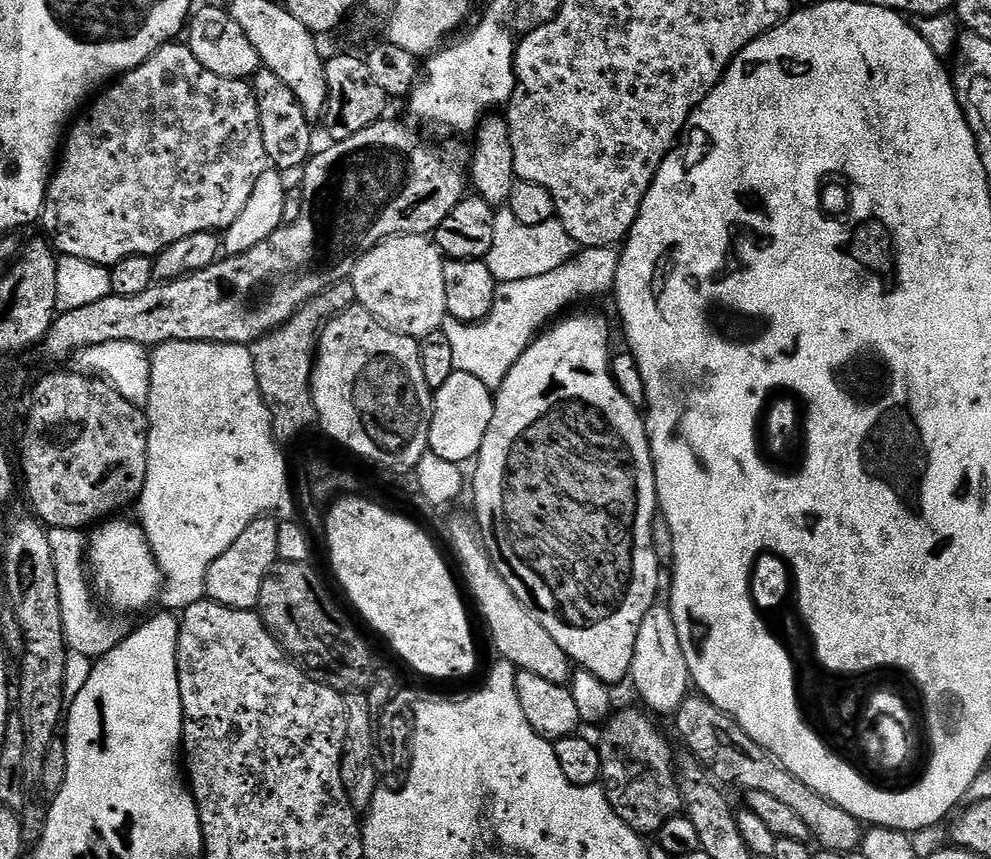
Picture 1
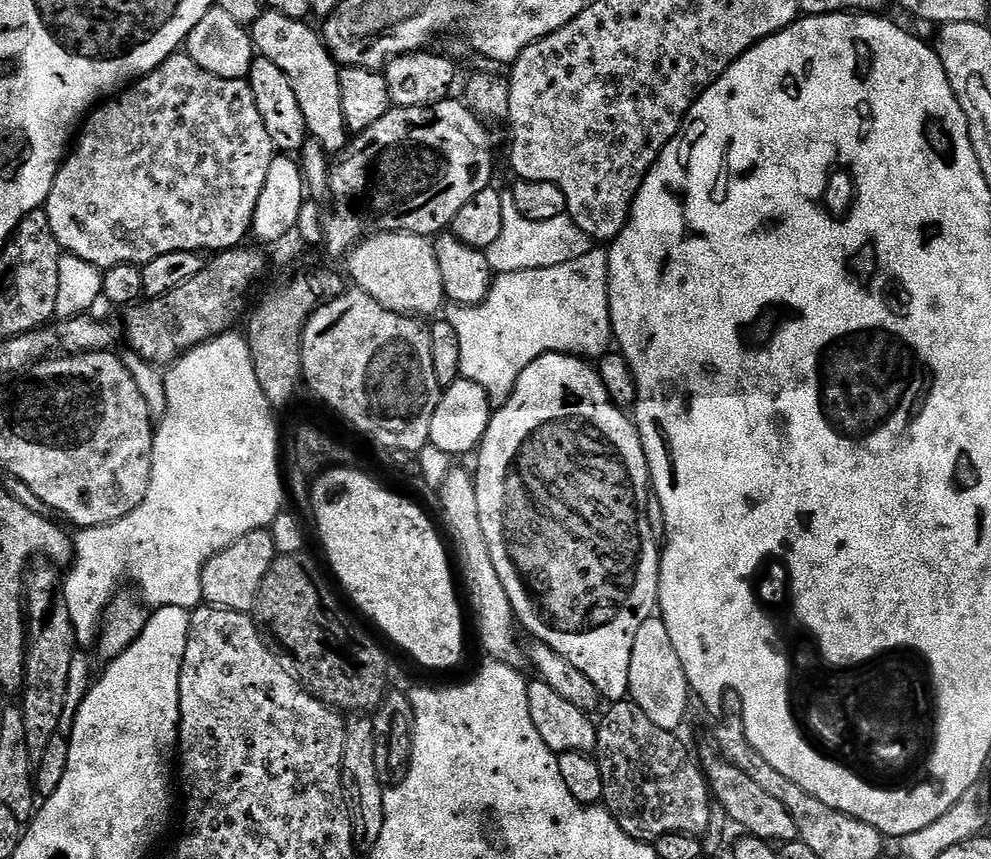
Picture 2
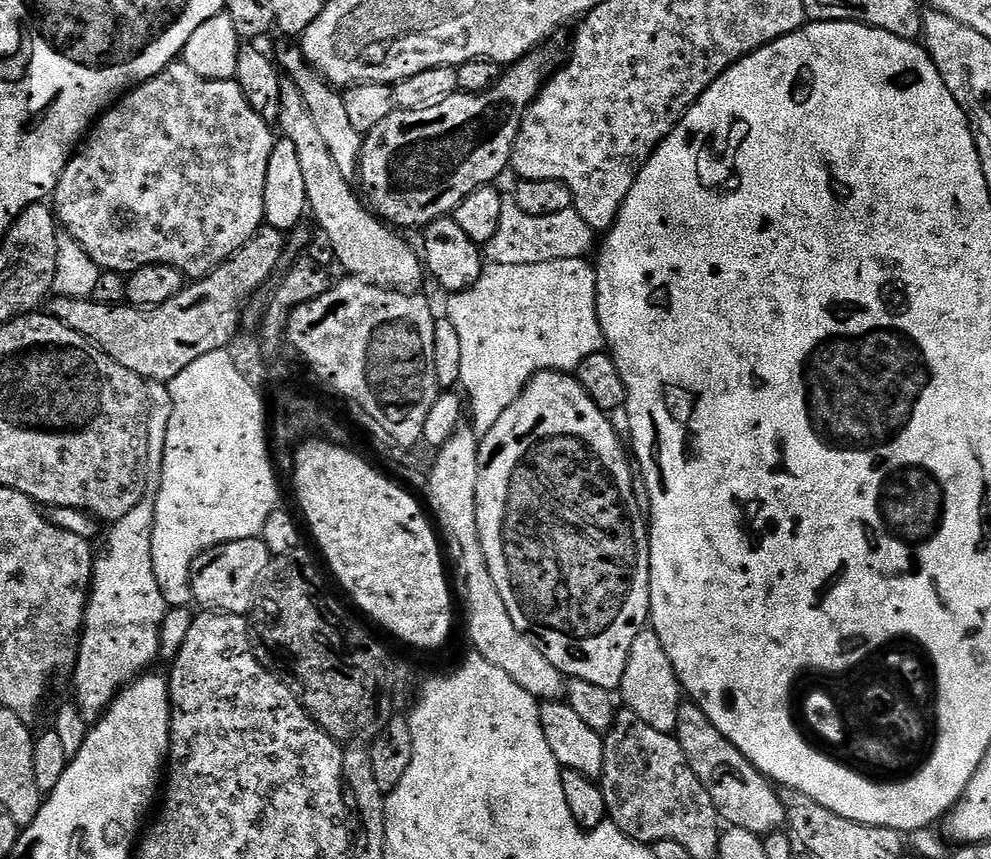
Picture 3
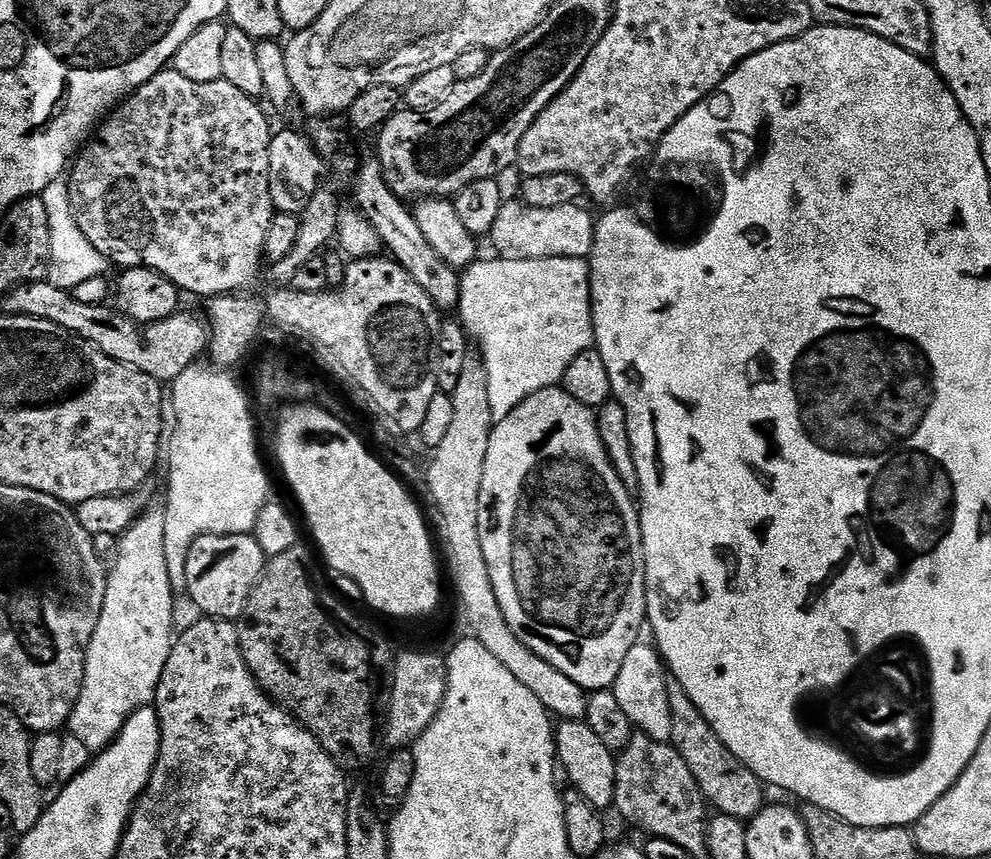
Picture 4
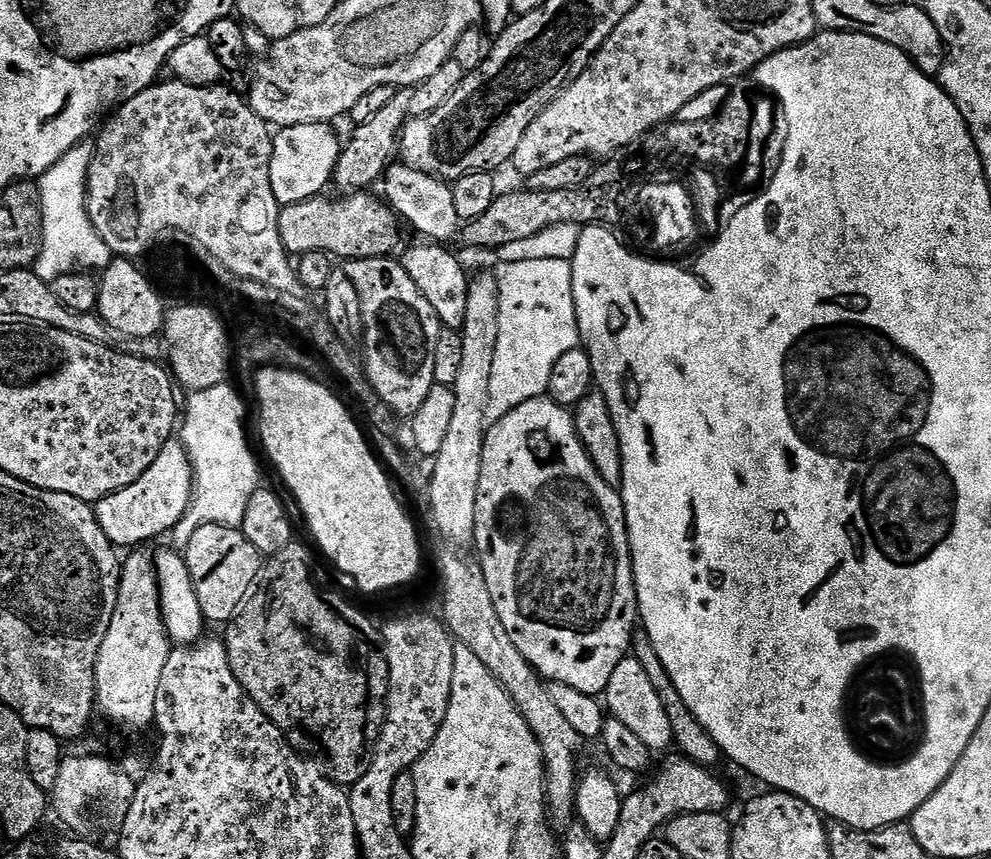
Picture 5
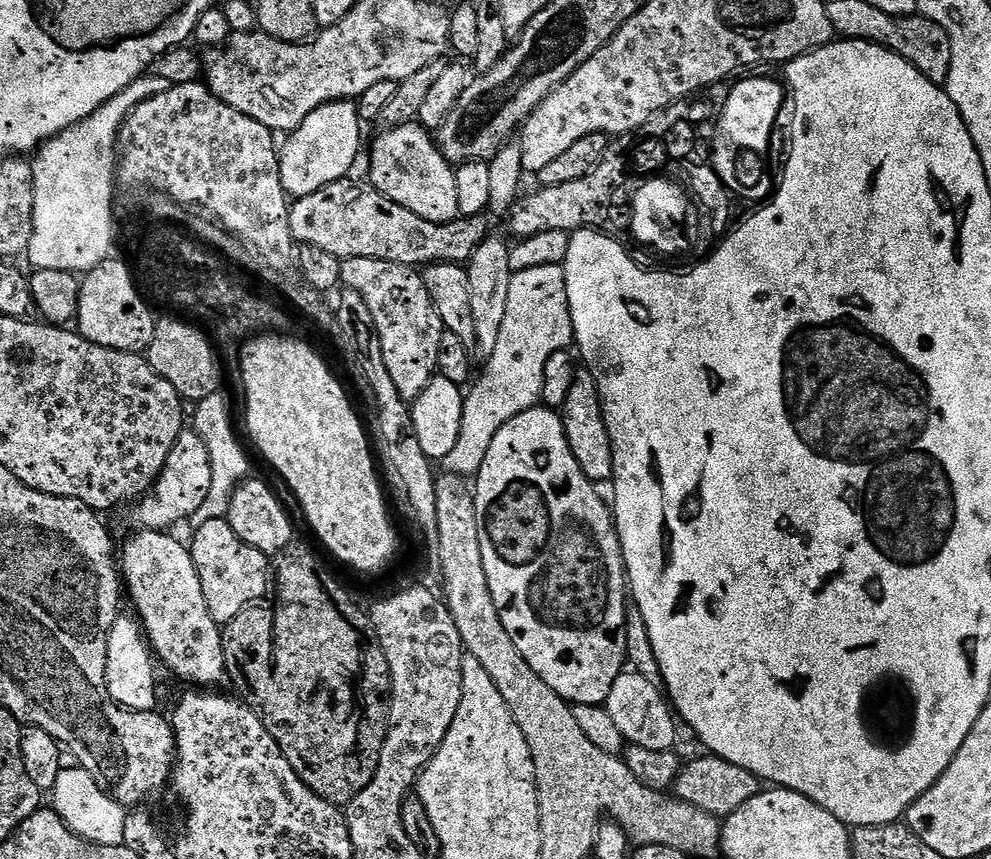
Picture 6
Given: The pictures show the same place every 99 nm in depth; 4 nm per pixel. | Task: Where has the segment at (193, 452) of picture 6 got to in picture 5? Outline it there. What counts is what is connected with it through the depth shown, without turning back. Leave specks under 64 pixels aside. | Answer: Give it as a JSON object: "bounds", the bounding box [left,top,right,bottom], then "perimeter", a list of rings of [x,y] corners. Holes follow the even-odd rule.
{"bounds":[95,438,193,549],"perimeter":[[[179,438],[168,440],[162,450],[158,450],[158,458],[154,458],[150,470],[146,470],[138,482],[95,501],[98,526],[102,526],[102,534],[106,534],[108,541],[117,549],[139,549],[147,540],[167,537],[178,522],[182,522],[192,501],[193,486],[192,463],[184,441]]]}

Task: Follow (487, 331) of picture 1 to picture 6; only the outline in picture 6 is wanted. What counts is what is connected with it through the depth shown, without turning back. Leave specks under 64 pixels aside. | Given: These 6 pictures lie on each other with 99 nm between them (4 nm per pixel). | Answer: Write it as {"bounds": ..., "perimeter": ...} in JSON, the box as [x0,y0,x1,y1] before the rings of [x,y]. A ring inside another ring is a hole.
{"bounds":[447,264,573,478],"perimeter":[[[560,264],[534,266],[515,273],[510,282],[506,318],[502,330],[498,330],[498,346],[494,346],[491,356],[487,357],[484,377],[480,381],[477,379],[471,385],[472,393],[469,391],[465,395],[462,430],[458,434],[458,446],[448,455],[447,471],[465,478],[474,478],[480,473],[494,434],[498,434],[510,418],[541,403],[546,361],[550,354],[565,351],[573,340],[563,267]]]}

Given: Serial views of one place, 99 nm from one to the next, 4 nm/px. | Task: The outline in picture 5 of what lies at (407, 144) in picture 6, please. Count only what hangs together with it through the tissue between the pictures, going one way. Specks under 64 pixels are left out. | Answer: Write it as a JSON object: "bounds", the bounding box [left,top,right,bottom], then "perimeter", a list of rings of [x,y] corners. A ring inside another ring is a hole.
{"bounds":[382,162,462,242],"perimeter":[[[393,162],[388,165],[388,171],[382,177],[383,195],[386,197],[387,203],[392,205],[393,212],[400,217],[405,225],[408,224],[416,232],[421,232],[421,237],[427,238],[432,242],[452,242],[452,240],[461,235],[462,222],[458,218],[458,210],[454,207],[454,194],[451,187],[445,181],[432,176],[429,172],[422,170],[414,170],[409,164],[403,162]]]}

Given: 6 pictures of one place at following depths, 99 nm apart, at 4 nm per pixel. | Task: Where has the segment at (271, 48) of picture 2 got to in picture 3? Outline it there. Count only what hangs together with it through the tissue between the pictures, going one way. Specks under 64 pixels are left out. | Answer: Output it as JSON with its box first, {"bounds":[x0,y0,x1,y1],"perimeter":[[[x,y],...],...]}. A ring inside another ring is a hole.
{"bounds":[278,46,364,181],"perimeter":[[[292,46],[286,49],[281,54],[280,60],[278,56],[278,64],[283,75],[292,80],[294,86],[298,86],[302,94],[302,102],[306,102],[306,110],[310,110],[310,118],[314,118],[315,124],[318,125],[320,135],[330,150],[338,170],[342,170],[342,178],[355,181],[360,171],[360,155],[364,145],[364,136],[358,130],[354,130],[354,125],[350,123],[343,95],[310,67],[299,47]]]}

